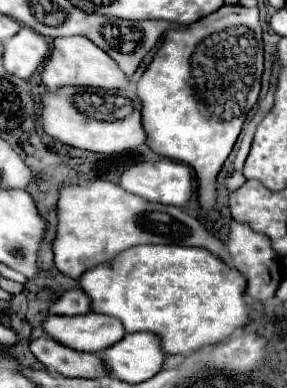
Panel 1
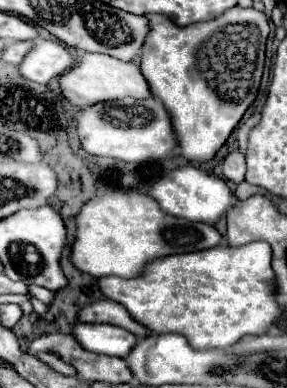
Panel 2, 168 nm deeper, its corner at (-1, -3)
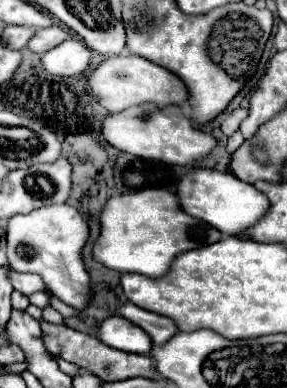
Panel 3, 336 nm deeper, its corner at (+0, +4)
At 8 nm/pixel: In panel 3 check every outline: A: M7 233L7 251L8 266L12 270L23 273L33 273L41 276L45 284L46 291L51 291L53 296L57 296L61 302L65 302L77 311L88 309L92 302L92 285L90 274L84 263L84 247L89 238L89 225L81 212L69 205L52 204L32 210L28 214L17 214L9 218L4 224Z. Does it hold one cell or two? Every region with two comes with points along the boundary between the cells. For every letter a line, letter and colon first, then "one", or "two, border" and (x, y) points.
A: one

